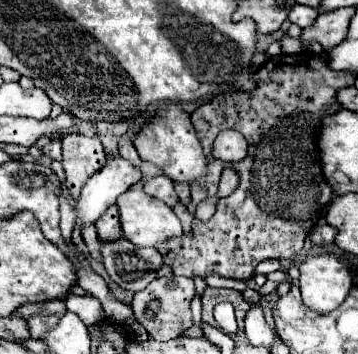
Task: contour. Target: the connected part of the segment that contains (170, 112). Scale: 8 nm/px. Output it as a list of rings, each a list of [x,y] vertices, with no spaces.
[[[169,103],[165,109],[161,109],[153,121],[145,123],[133,141],[139,157],[143,161],[149,161],[157,165],[173,183],[199,183],[207,175],[207,163],[209,157],[203,153],[203,145],[199,143],[197,131],[189,119],[189,115],[177,105]]]

